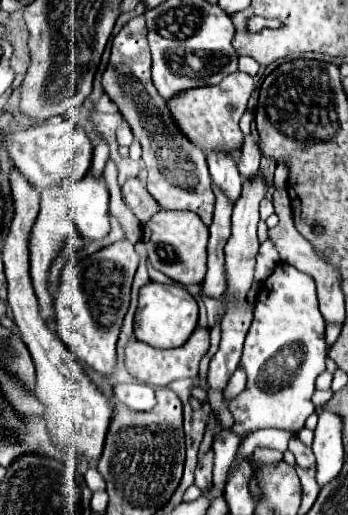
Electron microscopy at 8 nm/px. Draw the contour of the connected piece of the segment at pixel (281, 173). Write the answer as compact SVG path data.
M278 162L274 172L274 190L284 190L288 182L288 166L284 162Z

